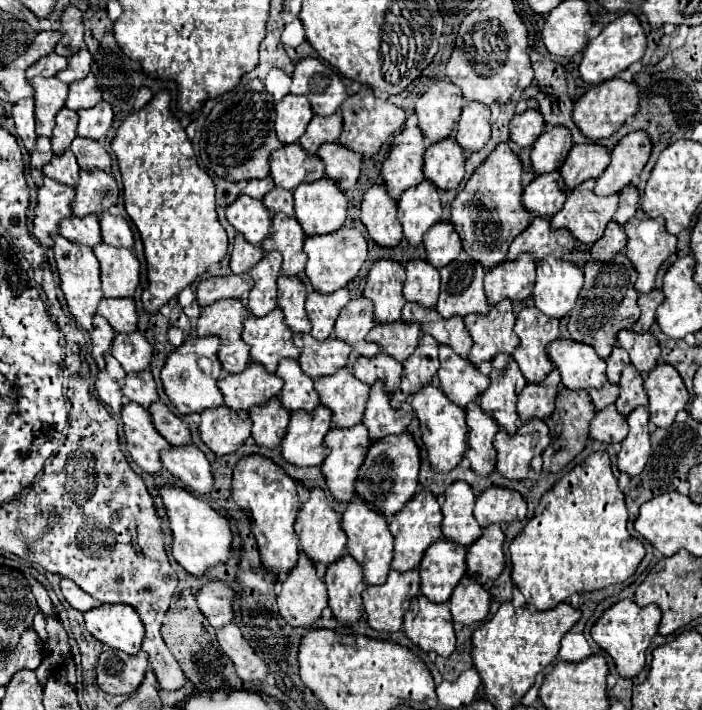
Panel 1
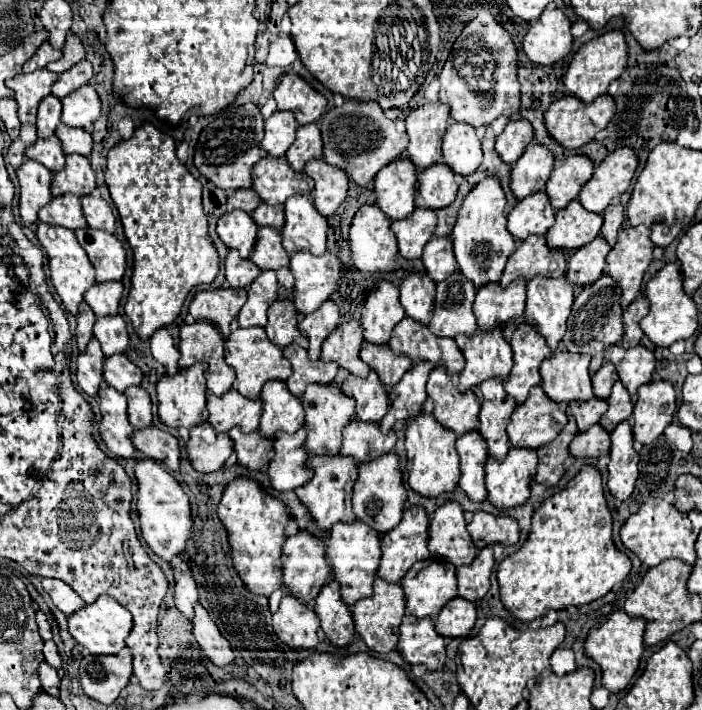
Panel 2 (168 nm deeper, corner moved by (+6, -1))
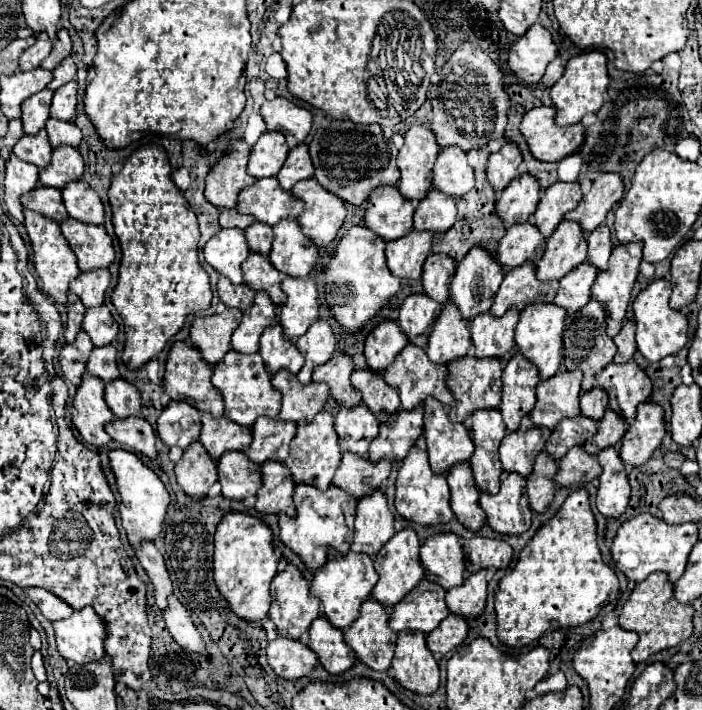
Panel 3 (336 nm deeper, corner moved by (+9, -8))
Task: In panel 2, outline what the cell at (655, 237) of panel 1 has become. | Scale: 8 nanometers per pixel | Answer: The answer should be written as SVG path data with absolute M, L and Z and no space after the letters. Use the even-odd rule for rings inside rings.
M626 227L618 233L618 241L606 259L606 273L622 287L622 307L640 295L644 273L652 263L652 251L654 243L648 227Z

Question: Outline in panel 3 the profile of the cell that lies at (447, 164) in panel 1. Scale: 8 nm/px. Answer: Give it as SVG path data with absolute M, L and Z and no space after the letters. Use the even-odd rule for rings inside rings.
M431 190L427 198L423 198L417 204L415 210L415 224L413 228L423 232L447 232L455 224L455 214L457 214L457 204L453 198L447 198L445 194L439 194L437 190Z

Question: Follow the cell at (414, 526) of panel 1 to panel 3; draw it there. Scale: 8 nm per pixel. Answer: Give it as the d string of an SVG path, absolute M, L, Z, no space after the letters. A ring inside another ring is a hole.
M411 528L397 532L391 540L383 544L383 548L375 556L375 570L379 574L379 582L373 588L373 598L377 598L385 608L393 608L399 600L403 600L421 580L423 568L419 562L419 538Z

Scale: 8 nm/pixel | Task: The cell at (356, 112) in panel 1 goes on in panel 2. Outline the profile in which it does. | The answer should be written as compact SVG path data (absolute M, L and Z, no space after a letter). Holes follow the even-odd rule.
M346 99L340 107L330 109L318 121L318 127L324 141L324 161L344 169L346 175L360 187L368 185L368 181L384 165L398 159L406 149L406 131L400 131L396 123L384 115L382 107L376 101Z

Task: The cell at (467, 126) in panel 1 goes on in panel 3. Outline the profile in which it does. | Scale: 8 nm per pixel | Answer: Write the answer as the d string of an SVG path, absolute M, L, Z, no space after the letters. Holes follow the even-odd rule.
M457 146L441 150L433 168L433 188L447 196L461 198L473 188L473 184L475 180L467 162L467 154Z

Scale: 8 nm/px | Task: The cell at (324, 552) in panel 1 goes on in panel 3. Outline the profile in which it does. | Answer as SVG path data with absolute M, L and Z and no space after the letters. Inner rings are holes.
M287 566L273 578L271 596L269 618L281 636L299 640L321 614L319 600L309 596L309 584L295 566Z

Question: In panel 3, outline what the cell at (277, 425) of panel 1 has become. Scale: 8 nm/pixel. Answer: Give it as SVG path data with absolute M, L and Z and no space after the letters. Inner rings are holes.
M245 452L223 454L217 464L221 496L227 500L245 500L255 496L261 486L261 468L253 464Z

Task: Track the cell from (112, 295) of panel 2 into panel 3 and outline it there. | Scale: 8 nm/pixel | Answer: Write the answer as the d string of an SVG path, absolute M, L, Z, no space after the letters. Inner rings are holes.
M89 270L89 272L79 272L79 276L71 280L69 288L81 298L85 308L95 308L103 304L109 282L111 276L107 270Z

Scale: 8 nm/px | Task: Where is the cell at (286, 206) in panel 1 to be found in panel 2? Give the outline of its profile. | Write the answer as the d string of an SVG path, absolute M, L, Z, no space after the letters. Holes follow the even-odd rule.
M260 203L252 215L252 219L258 225L270 225L270 227L282 227L282 223L286 223L284 217L284 207L270 207L266 203Z

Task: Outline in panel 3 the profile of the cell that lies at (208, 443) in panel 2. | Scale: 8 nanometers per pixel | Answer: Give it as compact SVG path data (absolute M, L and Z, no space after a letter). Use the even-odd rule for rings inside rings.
M193 442L181 460L175 464L177 484L189 498L199 500L207 496L207 490L217 482L217 466L203 450L199 442Z

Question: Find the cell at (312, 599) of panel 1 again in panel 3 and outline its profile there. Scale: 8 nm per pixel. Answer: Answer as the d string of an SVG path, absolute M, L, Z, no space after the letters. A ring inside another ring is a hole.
M277 636L277 640L267 646L267 662L279 678L299 680L309 676L317 666L317 656L301 640Z

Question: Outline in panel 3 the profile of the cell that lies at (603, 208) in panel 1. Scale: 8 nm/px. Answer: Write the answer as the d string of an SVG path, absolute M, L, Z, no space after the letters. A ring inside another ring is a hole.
M563 220L553 236L547 240L547 250L537 264L537 278L541 282L561 280L567 272L587 260L587 240L577 222Z

